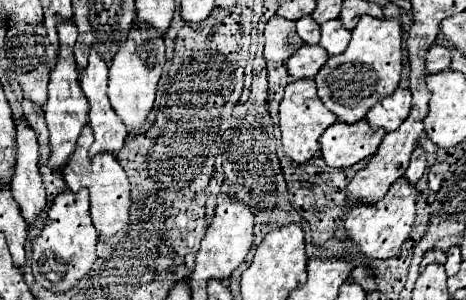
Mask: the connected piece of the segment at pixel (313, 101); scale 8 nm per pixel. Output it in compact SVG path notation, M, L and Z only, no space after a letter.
M312 78L290 82L286 86L284 100L280 102L280 130L282 130L282 144L284 144L286 156L290 156L298 164L308 162L320 150L318 138L336 120L338 118L318 98L318 94L316 94L316 82Z

